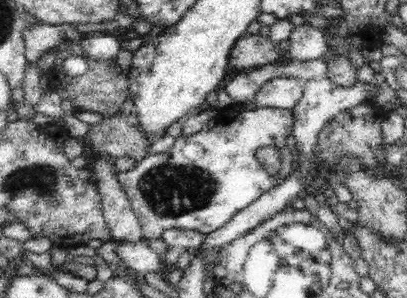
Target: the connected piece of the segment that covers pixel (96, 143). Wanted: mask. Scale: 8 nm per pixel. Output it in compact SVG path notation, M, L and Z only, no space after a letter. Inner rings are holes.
M128 95L120 112L106 117L102 122L90 126L88 133L82 137L86 149L91 153L104 154L104 157L134 159L136 162L150 155L152 142L138 126L128 121L134 105Z

